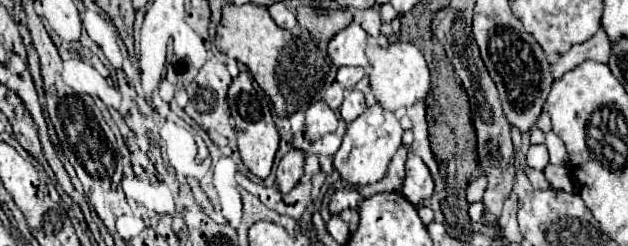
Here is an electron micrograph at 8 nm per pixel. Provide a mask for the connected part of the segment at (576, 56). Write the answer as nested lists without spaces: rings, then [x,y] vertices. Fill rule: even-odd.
[[[599,29],[585,43],[573,45],[567,53],[563,53],[563,57],[559,57],[559,61],[553,65],[553,77],[555,79],[563,77],[563,73],[567,73],[569,69],[573,69],[575,65],[579,65],[579,63],[583,63],[587,59],[607,63],[609,53],[611,53],[611,41],[609,41],[605,29]]]

